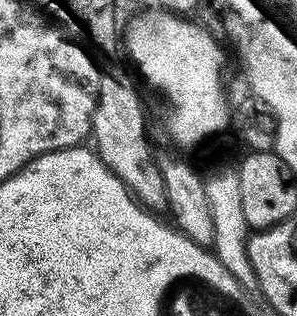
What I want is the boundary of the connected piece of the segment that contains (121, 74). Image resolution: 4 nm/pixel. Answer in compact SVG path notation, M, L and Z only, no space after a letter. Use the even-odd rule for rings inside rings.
M114 55L101 60L98 96L90 122L92 140L94 139L92 147L100 157L100 161L104 161L108 170L116 173L116 177L120 177L122 184L143 207L155 213L162 213L166 211L164 181L160 178L155 150L150 149L150 141L146 137L146 119L138 97L139 84L131 68L127 67Z

